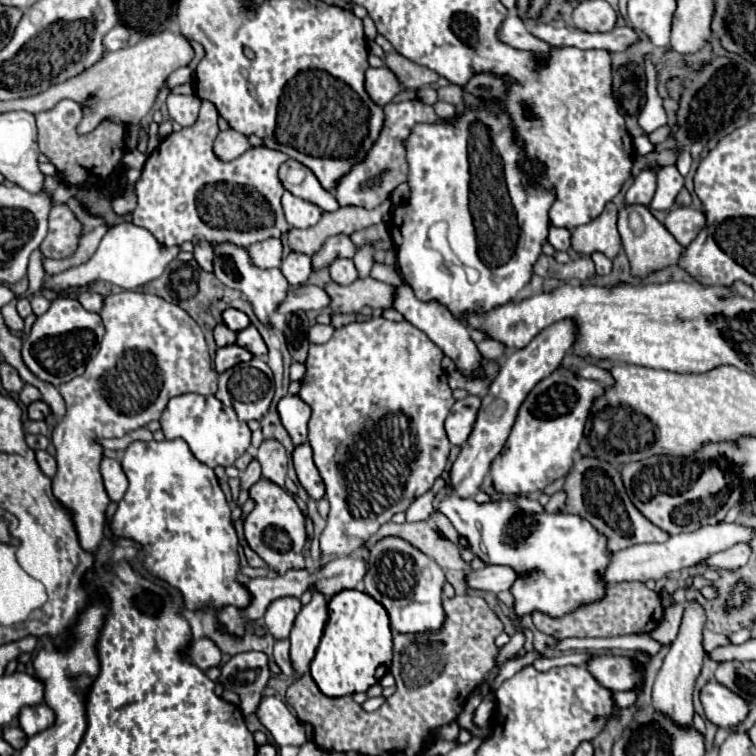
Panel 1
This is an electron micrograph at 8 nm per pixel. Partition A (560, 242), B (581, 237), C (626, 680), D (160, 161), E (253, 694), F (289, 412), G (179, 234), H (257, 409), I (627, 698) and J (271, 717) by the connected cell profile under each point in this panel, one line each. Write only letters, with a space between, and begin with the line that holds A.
A
B
C
D G
E
F
H
I
J

